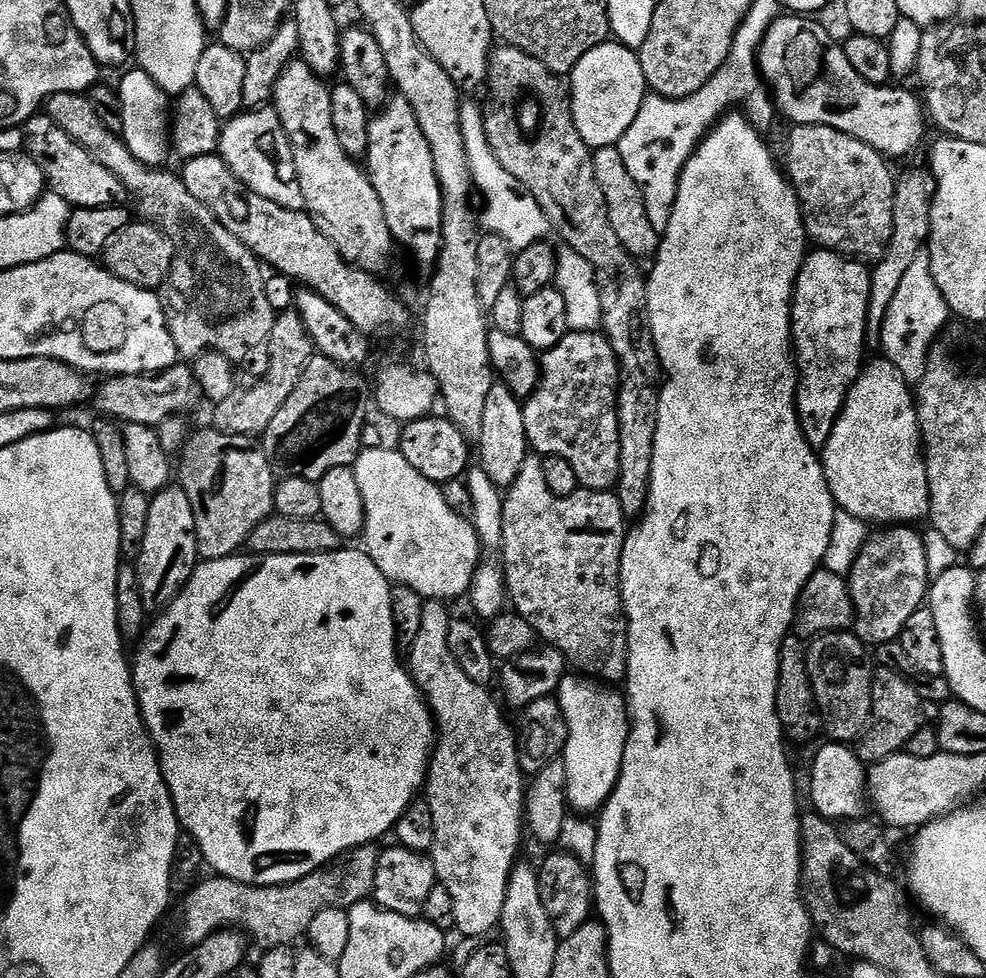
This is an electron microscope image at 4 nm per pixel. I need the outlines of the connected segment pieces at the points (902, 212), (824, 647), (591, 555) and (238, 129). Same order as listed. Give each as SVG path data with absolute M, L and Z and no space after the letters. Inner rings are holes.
M927 171L899 173L894 194L894 226L892 237L884 253L875 261L876 268L871 269L870 302L868 303L868 335L879 337L882 322L886 318L886 310L890 310L890 302L894 302L894 294L898 294L898 286L906 274L910 262L927 245L930 234L930 214L932 199L936 193L936 184Z
M855 631L826 632L823 636L815 637L807 645L808 673L814 690L814 698L820 707L820 716L824 719L823 731L828 732L827 739L832 742L859 741L863 731L872 718L872 673L874 660L870 655L869 645L856 636Z
M536 454L529 455L528 461L522 466L518 478L507 489L502 510L502 542L500 543L499 555L504 555L502 567L504 569L504 586L507 599L516 615L530 622L533 633L544 639L543 643L549 648L556 648L565 658L569 665L572 664L577 673L593 677L601 682L616 686L628 675L628 620L624 617L624 599L620 589L620 563L622 562L622 550L624 549L624 537L626 535L626 509L620 505L615 491L593 492L581 490L569 496L555 496L550 494L550 486L546 486L546 474L541 457Z
M213 42L213 44L209 43L207 47L205 47L202 59L198 61L198 74L196 75L194 86L204 95L206 102L210 102L214 114L218 114L220 121L227 122L220 129L220 147L218 154L226 162L226 166L230 168L232 173L235 174L247 188L254 190L254 194L262 194L262 198L270 198L270 202L278 202L278 206L282 206L286 210L303 212L306 208L304 195L302 194L302 186L298 182L298 174L294 166L294 154L292 153L292 147L288 141L286 130L278 118L275 107L265 106L242 111L244 108L242 90L245 83L245 53L230 50L225 44L219 42Z

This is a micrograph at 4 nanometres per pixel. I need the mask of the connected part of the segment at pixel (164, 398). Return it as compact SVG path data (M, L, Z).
M177 362L165 372L155 374L145 374L143 376L114 376L103 381L101 388L97 387L94 392L94 401L101 417L111 418L124 424L151 424L159 426L164 420L172 416L179 416L186 413L188 407L195 400L198 400L198 389L196 386L196 376L187 363Z

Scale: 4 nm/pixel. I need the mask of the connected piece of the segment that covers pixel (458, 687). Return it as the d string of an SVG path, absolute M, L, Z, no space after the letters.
M425 600L422 610L422 626L418 629L418 638L406 652L406 667L420 689L425 700L428 701L428 708L432 712L432 719L436 726L436 746L432 749L432 759L428 762L428 774L426 777L426 802L430 806L430 814L434 814L434 846L431 850L431 858L434 862L434 870L439 884L446 886L450 890L450 898L454 902L454 922L455 931L461 932L464 936L484 936L491 928L495 929L502 918L502 910L506 902L506 890L510 882L512 869L518 863L516 855L520 852L520 832L525 831L524 823L524 793L526 791L526 777L520 770L518 762L518 750L516 749L516 732L508 725L508 720L504 717L505 709L498 703L494 697L488 693L489 689L485 685L473 682L468 675L462 671L462 666L458 666L458 661L454 654L450 654L450 622L454 619L453 613L448 613L449 605L442 600Z

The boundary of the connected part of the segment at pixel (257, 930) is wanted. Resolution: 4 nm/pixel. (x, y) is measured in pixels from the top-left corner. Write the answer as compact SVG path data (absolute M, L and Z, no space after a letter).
M363 844L306 874L306 878L293 884L279 884L277 888L259 888L225 876L209 875L209 880L201 879L183 897L180 936L188 946L195 946L218 931L239 930L249 937L252 935L265 949L295 945L295 940L303 941L307 937L314 914L323 908L347 910L371 897L380 854L376 844Z

